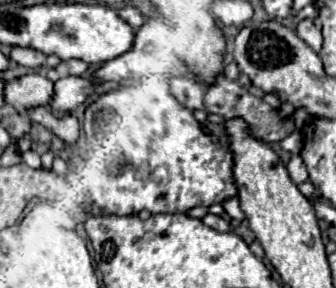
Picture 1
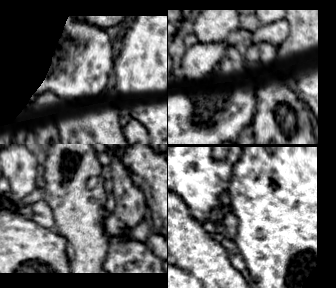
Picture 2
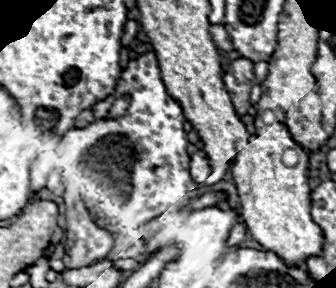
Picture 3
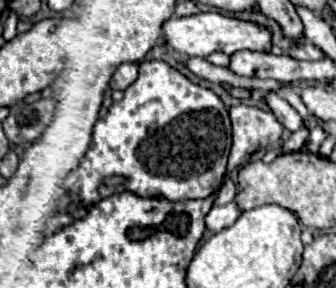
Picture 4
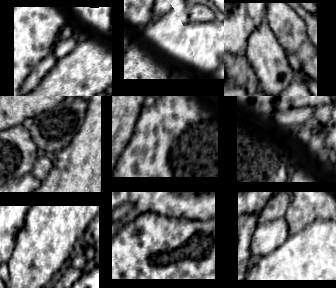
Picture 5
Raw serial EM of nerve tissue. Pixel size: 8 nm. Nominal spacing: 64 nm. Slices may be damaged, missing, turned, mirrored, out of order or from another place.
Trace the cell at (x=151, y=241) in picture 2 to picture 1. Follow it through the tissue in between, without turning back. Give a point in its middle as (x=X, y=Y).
(x=295, y=167)

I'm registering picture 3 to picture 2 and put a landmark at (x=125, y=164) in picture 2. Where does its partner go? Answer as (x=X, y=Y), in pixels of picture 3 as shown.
(x=229, y=118)

